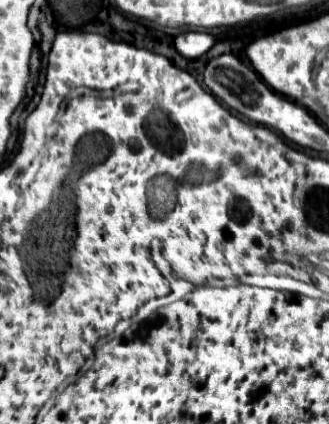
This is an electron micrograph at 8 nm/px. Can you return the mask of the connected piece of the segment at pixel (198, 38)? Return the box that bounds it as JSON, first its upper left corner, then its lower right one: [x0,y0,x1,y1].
[174,31,216,59]

